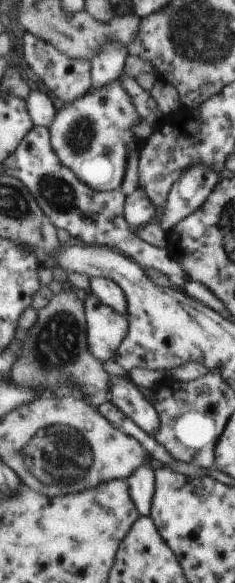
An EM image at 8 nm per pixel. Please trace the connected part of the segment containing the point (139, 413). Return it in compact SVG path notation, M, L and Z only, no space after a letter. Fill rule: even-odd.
M125 374L110 375L110 400L148 434L160 428L160 413L153 401Z

